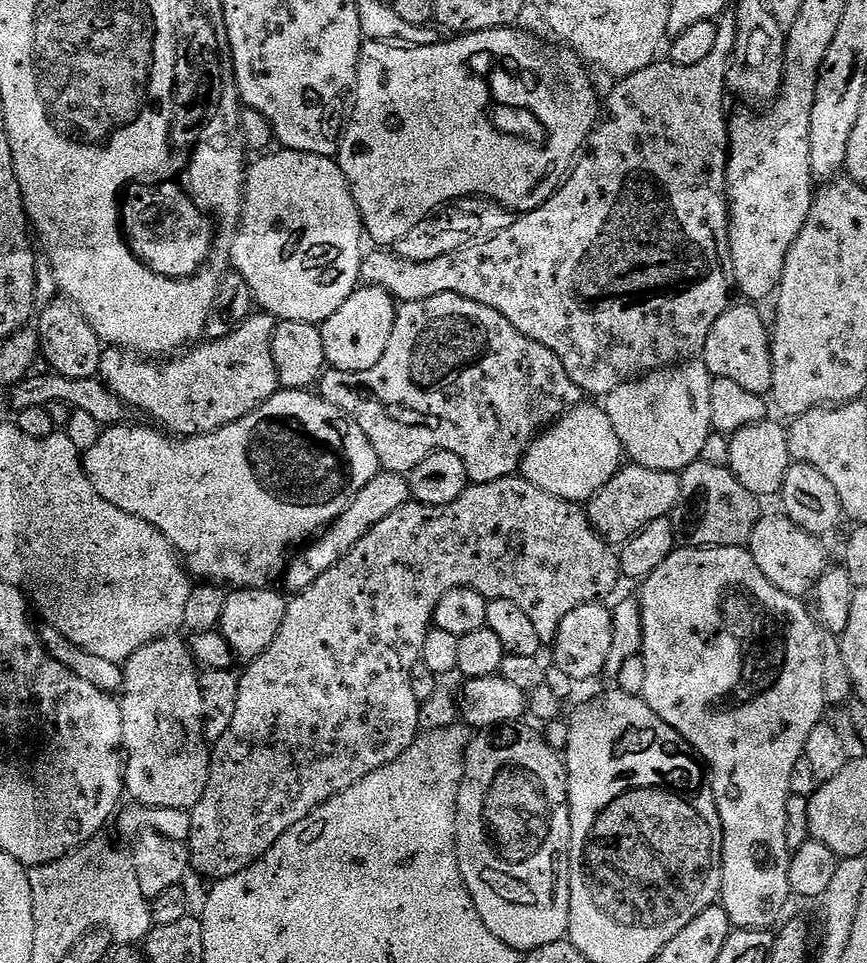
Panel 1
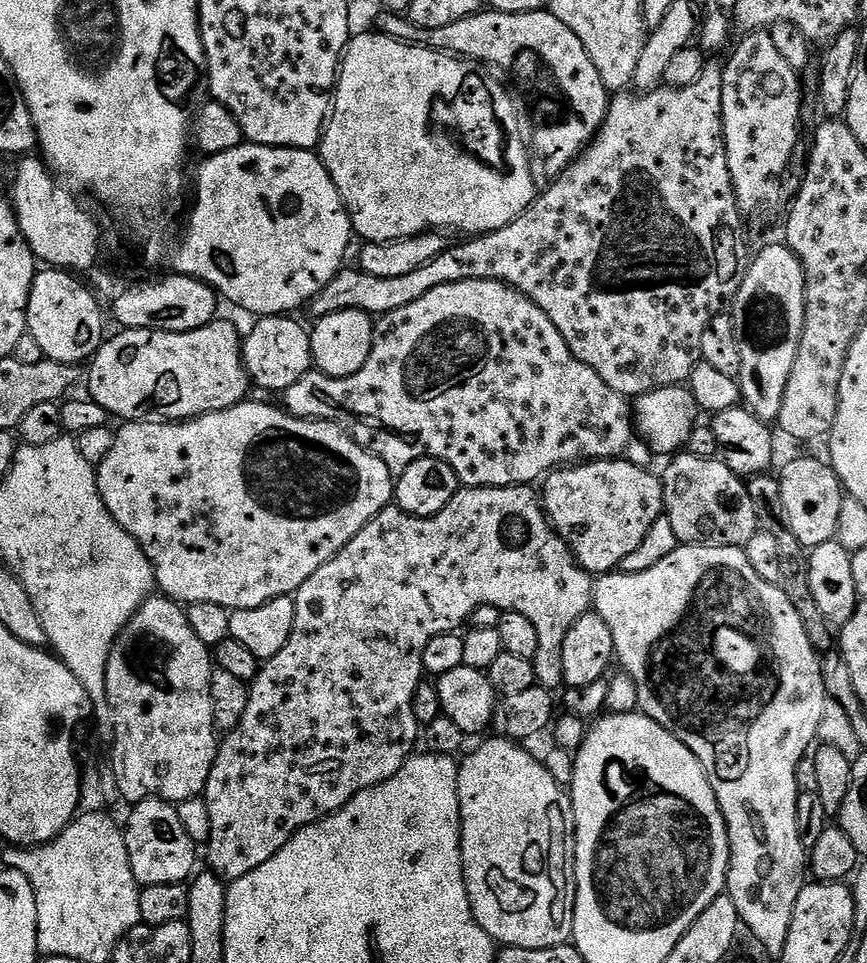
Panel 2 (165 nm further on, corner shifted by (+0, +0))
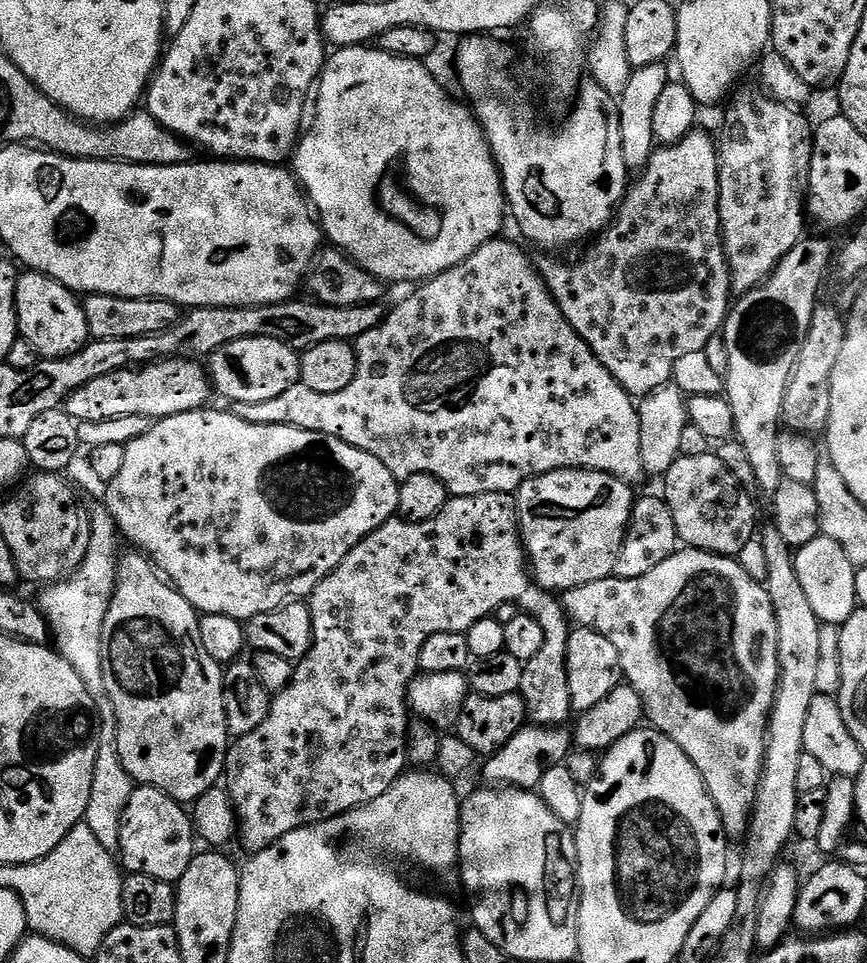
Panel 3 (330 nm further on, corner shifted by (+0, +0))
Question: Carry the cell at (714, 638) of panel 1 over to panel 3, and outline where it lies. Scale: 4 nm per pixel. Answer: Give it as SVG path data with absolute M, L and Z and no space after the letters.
M688 548L673 552L670 558L666 558L666 562L654 566L654 570L638 578L623 580L621 576L613 574L607 576L605 580L565 592L562 603L565 612L568 613L569 621L575 622L581 628L591 628L592 631L602 634L602 638L610 638L614 650L618 650L623 679L636 691L638 698L642 698L647 723L655 731L670 737L688 755L690 762L694 762L696 769L704 775L704 784L708 787L708 793L714 798L716 808L720 812L724 831L732 838L743 837L748 830L752 805L756 802L756 792L760 789L760 769L764 766L768 717L772 711L772 703L776 697L776 683L780 677L778 622L774 618L774 606L770 602L768 591L757 580L750 578L746 570L742 570L739 559L716 556L713 552L700 552L696 548Z

